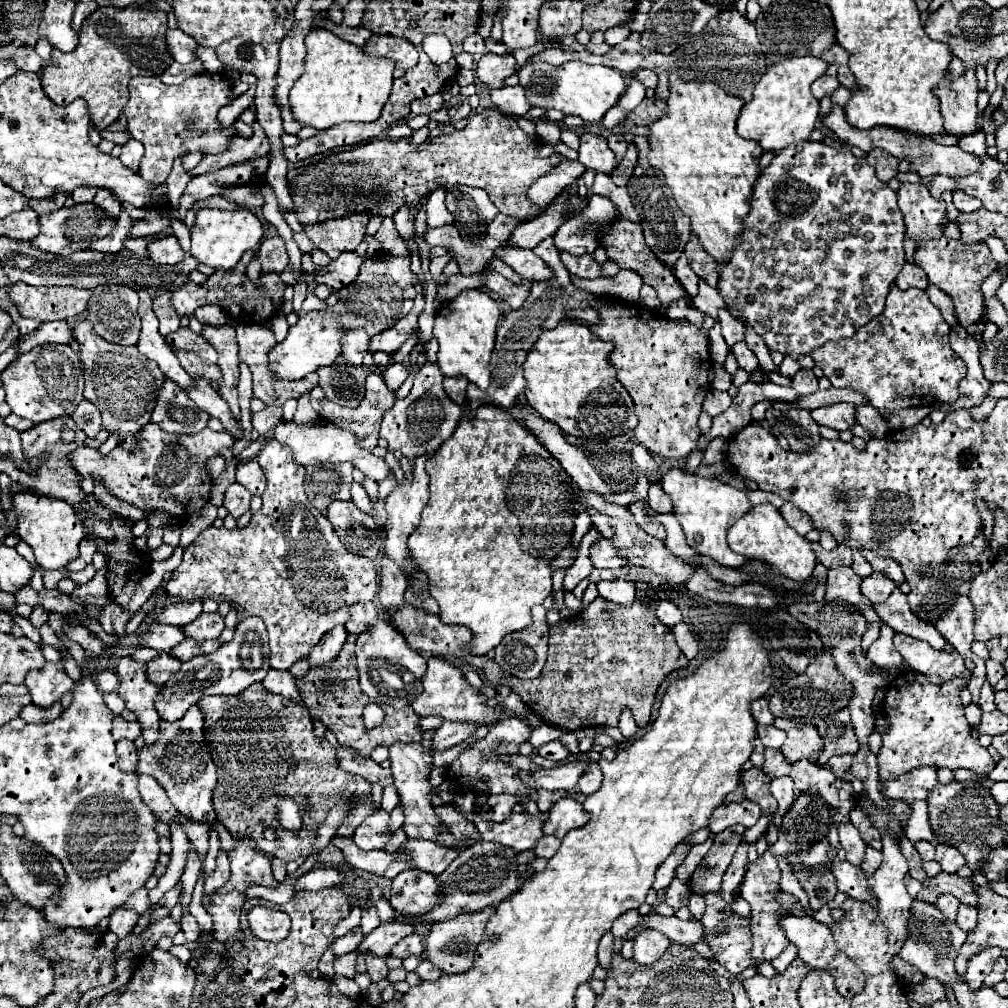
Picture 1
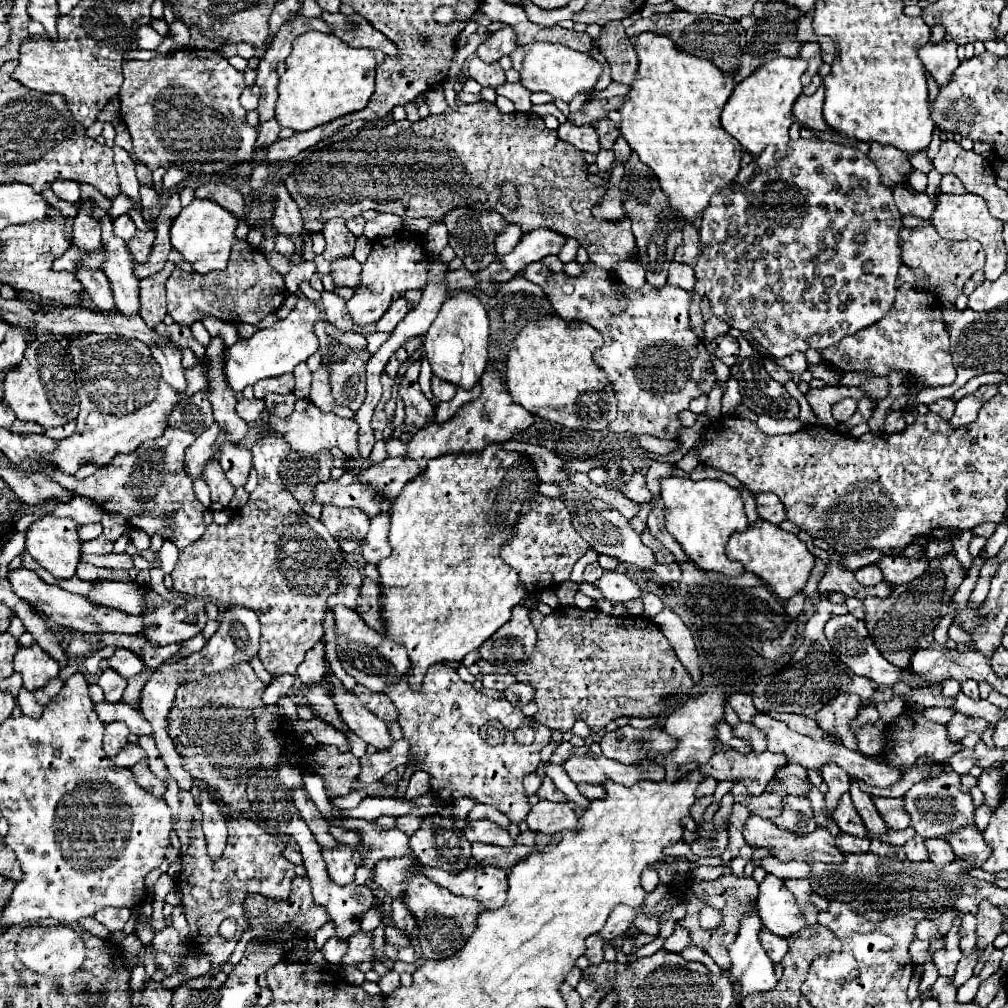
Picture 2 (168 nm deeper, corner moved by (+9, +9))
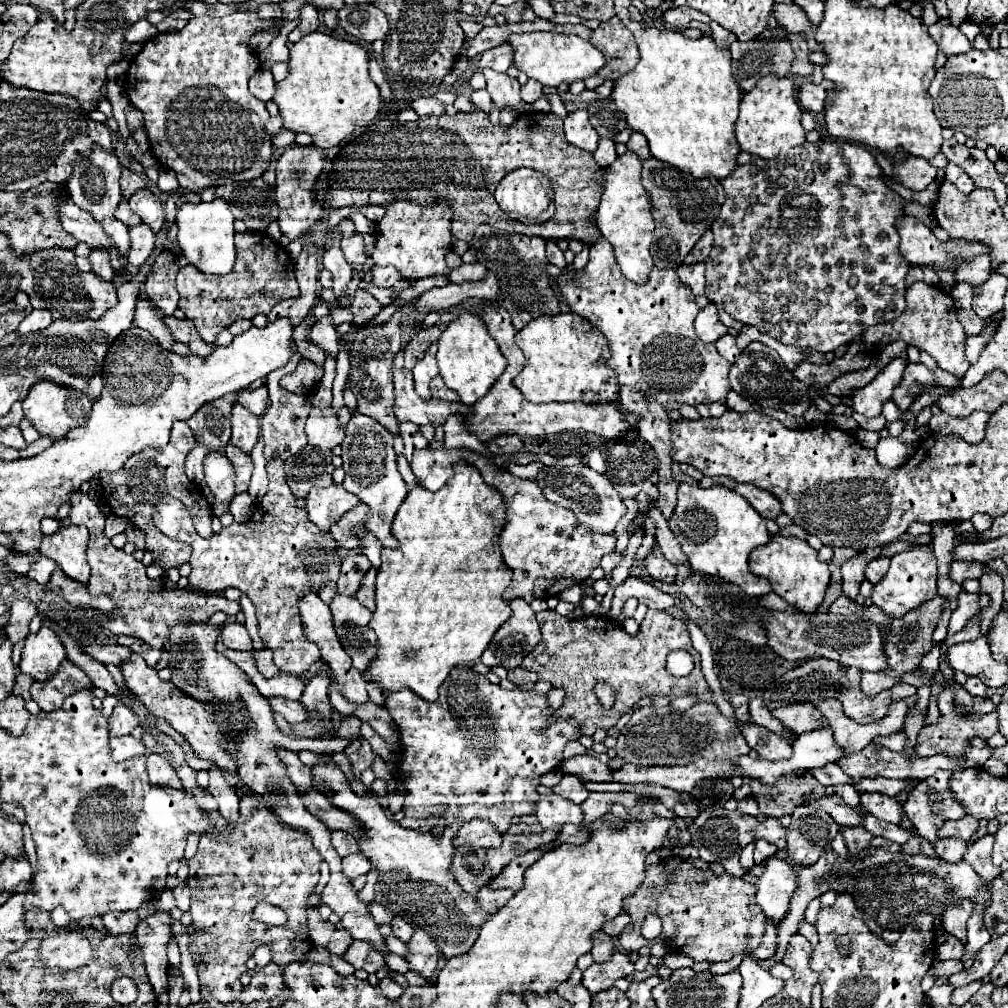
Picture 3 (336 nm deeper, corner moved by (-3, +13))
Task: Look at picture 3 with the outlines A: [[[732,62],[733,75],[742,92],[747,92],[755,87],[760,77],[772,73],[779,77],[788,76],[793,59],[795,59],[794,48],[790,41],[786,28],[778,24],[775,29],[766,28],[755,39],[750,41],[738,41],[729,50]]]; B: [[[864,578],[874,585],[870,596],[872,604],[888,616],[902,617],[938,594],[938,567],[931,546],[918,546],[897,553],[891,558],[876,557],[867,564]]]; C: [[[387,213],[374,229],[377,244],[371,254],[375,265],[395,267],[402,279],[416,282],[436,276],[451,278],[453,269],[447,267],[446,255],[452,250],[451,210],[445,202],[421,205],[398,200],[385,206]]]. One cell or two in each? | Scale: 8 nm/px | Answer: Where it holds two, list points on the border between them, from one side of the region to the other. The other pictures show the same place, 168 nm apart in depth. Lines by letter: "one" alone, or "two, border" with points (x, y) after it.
A: one
B: two, border (890, 558), (886, 572), (875, 585)
C: one

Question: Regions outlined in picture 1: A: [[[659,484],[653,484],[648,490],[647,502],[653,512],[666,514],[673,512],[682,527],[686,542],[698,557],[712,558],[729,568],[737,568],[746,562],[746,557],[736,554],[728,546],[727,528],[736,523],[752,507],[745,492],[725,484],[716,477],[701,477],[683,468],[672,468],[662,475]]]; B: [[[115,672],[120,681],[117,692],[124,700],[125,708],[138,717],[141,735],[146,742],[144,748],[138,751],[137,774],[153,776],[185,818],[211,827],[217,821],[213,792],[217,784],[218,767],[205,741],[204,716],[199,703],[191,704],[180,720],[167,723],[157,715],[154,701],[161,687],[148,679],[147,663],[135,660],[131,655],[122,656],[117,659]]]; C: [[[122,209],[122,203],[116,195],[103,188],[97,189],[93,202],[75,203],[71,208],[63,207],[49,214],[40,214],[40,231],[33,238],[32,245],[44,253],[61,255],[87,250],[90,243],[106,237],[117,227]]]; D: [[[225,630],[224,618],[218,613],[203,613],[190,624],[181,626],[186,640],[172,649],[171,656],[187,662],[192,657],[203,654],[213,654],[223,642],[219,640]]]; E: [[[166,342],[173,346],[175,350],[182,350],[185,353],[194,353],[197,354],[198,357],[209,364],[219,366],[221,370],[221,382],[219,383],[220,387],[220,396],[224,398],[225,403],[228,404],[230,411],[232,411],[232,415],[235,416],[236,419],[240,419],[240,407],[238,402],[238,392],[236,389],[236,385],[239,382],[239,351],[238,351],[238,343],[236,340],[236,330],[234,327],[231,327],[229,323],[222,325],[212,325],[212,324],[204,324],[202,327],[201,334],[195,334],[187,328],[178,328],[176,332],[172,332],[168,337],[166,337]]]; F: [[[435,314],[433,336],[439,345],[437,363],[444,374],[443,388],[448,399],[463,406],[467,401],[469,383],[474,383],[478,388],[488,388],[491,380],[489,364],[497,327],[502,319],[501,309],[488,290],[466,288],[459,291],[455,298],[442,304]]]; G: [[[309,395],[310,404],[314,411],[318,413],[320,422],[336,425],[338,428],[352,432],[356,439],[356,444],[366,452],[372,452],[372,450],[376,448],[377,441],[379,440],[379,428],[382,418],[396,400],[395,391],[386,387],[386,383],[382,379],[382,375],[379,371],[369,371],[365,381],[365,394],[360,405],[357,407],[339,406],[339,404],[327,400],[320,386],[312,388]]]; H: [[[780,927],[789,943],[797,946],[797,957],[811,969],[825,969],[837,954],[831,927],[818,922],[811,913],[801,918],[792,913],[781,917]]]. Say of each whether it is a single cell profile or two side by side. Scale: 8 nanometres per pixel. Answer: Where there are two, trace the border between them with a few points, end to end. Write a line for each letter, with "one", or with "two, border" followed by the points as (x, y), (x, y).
A: two, border (659, 483), (671, 502), (673, 511)
B: two, border (160, 718), (158, 720), (158, 737), (154, 742), (146, 744)
C: two, border (92, 202), (111, 218), (117, 219)
D: two, border (187, 637), (197, 640), (218, 639)
E: two, border (201, 333), (215, 350), (217, 364)
F: two, border (444, 377), (446, 375), (458, 374), (462, 375), (469, 382)
G: one
H: one

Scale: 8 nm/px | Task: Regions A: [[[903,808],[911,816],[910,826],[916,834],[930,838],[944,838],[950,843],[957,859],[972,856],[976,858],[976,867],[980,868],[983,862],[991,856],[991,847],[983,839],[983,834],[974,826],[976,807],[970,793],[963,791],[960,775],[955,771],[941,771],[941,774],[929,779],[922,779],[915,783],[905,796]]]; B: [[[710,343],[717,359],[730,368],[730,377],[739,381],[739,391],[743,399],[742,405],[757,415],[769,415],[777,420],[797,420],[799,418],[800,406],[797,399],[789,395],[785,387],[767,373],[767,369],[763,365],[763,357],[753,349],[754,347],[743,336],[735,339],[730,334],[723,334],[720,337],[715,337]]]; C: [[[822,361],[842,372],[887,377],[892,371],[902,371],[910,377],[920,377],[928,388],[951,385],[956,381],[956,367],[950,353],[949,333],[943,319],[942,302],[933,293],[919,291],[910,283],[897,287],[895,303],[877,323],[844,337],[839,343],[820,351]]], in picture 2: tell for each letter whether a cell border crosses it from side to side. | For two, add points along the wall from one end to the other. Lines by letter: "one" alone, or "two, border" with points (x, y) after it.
A: two, border (973, 826), (960, 826), (952, 833), (947, 833), (943, 837)
B: two, border (737, 339), (738, 352), (734, 362), (729, 367)
C: one

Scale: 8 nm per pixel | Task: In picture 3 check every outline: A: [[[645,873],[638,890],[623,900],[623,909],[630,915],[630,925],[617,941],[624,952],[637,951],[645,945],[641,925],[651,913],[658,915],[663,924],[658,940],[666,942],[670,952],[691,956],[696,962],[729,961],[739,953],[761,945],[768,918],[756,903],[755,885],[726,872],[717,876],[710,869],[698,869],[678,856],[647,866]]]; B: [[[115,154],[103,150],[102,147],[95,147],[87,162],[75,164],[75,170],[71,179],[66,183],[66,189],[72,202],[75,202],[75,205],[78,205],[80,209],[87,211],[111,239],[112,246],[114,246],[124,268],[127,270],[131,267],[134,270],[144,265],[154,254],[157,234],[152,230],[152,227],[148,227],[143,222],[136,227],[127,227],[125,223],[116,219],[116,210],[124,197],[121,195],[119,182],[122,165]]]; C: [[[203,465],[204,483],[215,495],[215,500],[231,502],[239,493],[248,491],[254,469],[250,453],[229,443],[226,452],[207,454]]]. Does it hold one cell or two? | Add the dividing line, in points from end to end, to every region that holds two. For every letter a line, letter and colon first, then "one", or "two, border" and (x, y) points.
A: one
B: two, border (130, 227), (128, 229), (130, 245), (127, 251), (129, 266)
C: two, border (222, 453), (227, 457), (234, 469), (234, 488), (237, 494)

